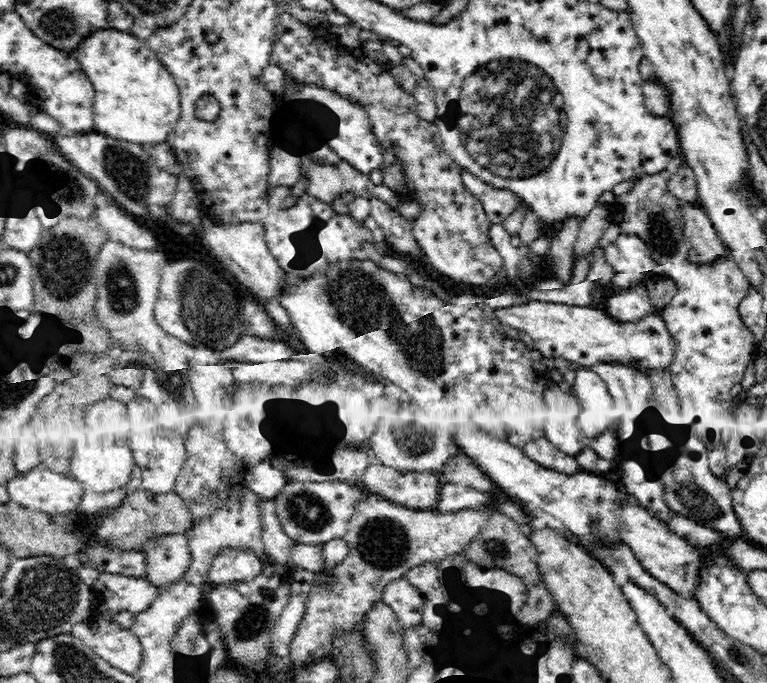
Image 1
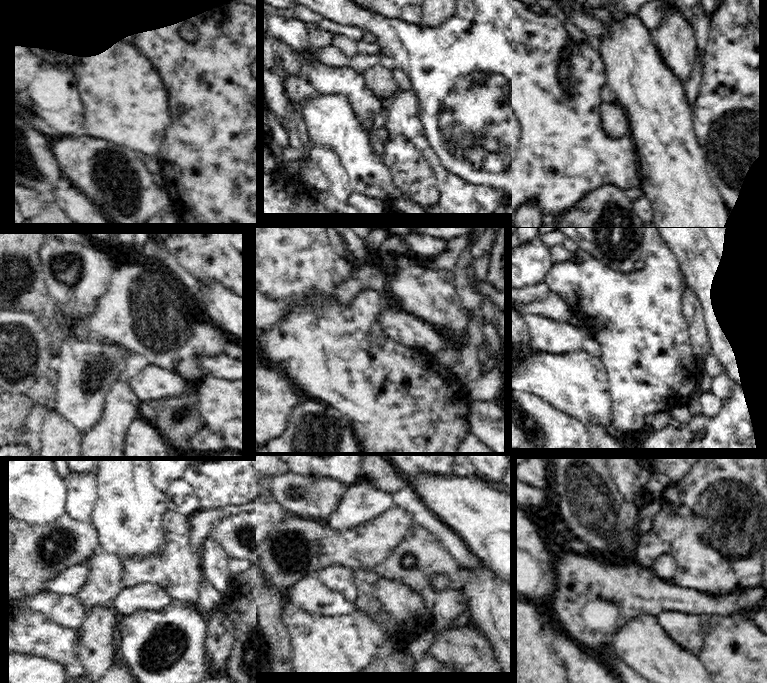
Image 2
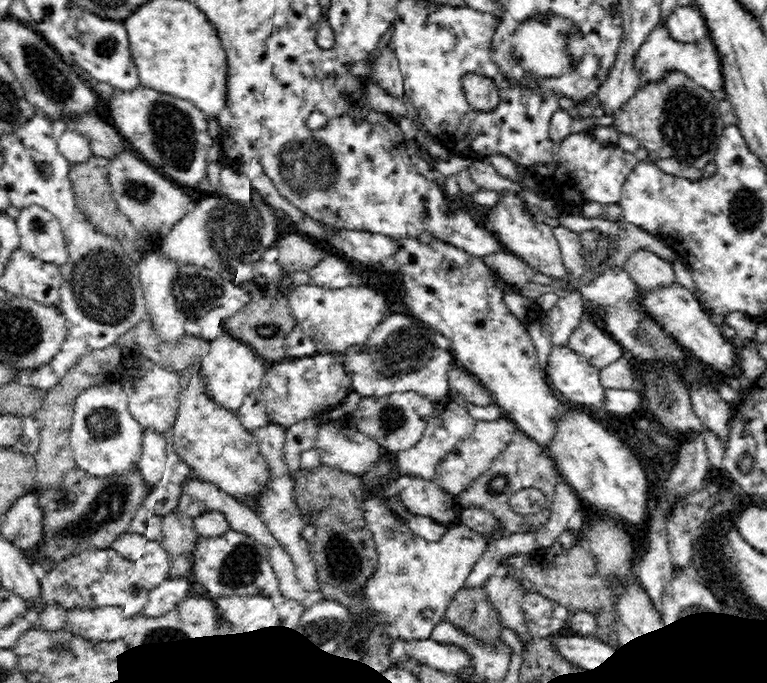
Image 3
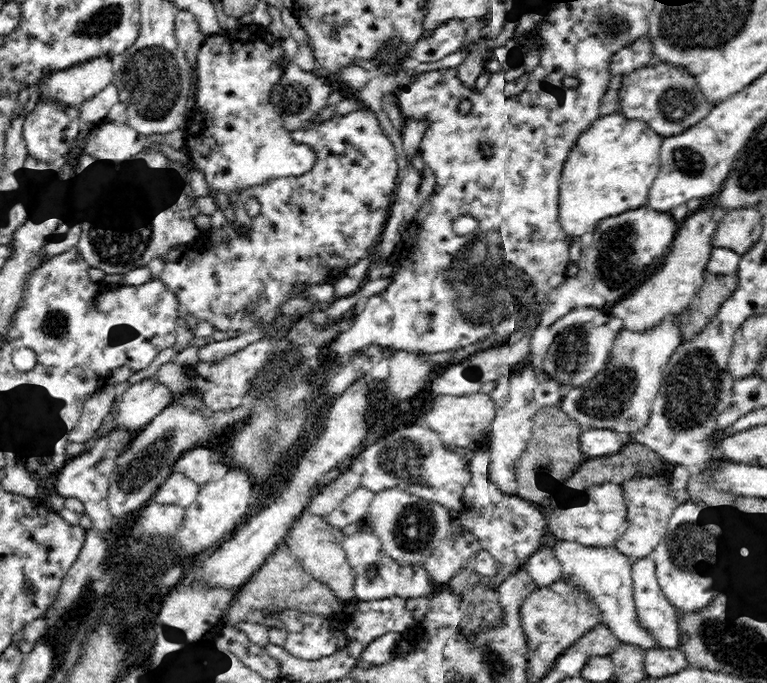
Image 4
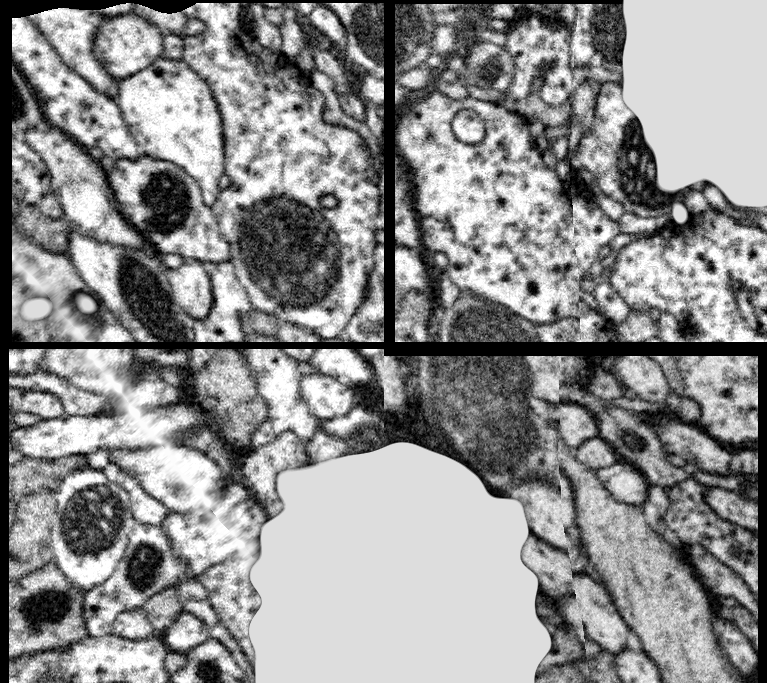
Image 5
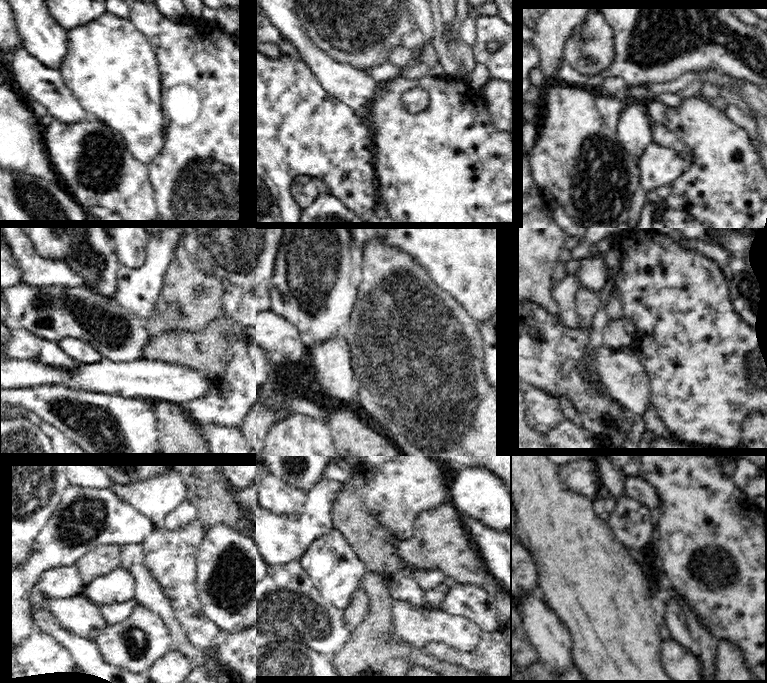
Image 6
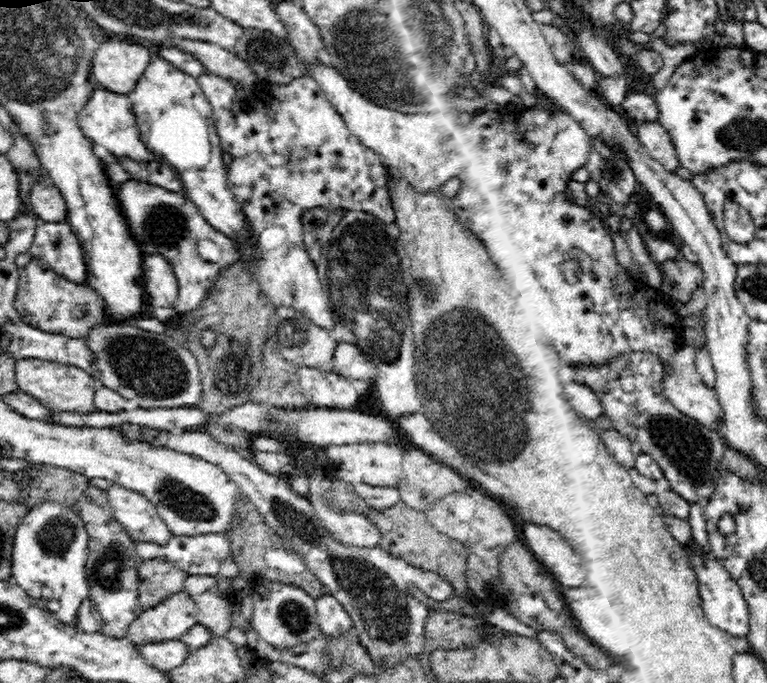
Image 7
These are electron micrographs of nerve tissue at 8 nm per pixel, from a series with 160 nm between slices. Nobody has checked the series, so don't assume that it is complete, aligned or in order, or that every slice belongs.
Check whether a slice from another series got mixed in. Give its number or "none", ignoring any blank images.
none

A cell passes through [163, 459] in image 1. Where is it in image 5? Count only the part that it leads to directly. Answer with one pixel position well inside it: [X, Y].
[149, 566]

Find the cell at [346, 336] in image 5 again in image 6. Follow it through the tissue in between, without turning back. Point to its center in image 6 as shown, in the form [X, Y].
[311, 286]

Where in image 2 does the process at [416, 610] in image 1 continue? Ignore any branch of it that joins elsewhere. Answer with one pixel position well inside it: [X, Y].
[310, 594]

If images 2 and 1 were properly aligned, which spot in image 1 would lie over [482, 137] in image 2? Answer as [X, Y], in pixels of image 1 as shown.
[502, 134]

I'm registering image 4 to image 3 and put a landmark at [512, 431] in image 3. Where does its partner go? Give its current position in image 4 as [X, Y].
[291, 542]

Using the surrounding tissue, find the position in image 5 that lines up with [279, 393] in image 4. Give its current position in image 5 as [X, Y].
[486, 375]

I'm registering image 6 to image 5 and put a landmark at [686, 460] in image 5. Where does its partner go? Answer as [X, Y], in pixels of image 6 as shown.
[639, 460]

